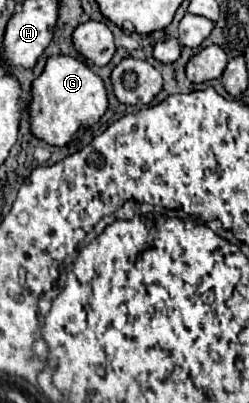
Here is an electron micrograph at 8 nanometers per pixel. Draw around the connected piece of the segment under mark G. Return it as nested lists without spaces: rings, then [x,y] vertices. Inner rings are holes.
[[[50,56],[46,60],[42,74],[32,82],[32,100],[28,104],[30,132],[50,146],[66,146],[80,128],[90,128],[92,124],[96,124],[100,116],[106,112],[106,108],[108,108],[108,96],[100,76],[96,76],[80,58]]]

